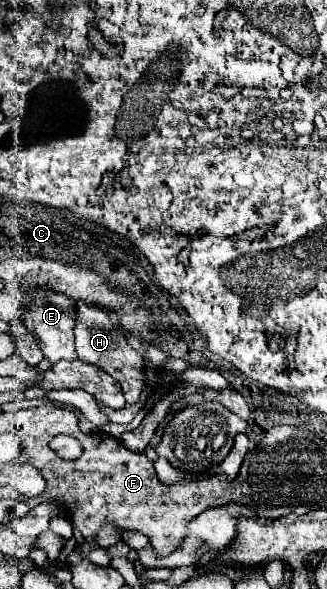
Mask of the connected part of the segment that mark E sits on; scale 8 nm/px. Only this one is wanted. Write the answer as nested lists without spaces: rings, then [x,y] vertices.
[[[38,285],[34,291],[32,291],[32,295],[28,295],[30,307],[28,307],[28,313],[24,317],[24,323],[26,323],[28,331],[36,335],[44,357],[50,359],[52,363],[58,363],[64,357],[66,359],[78,359],[78,353],[74,347],[74,327],[76,327],[74,301],[62,293],[48,289],[46,285]]]

